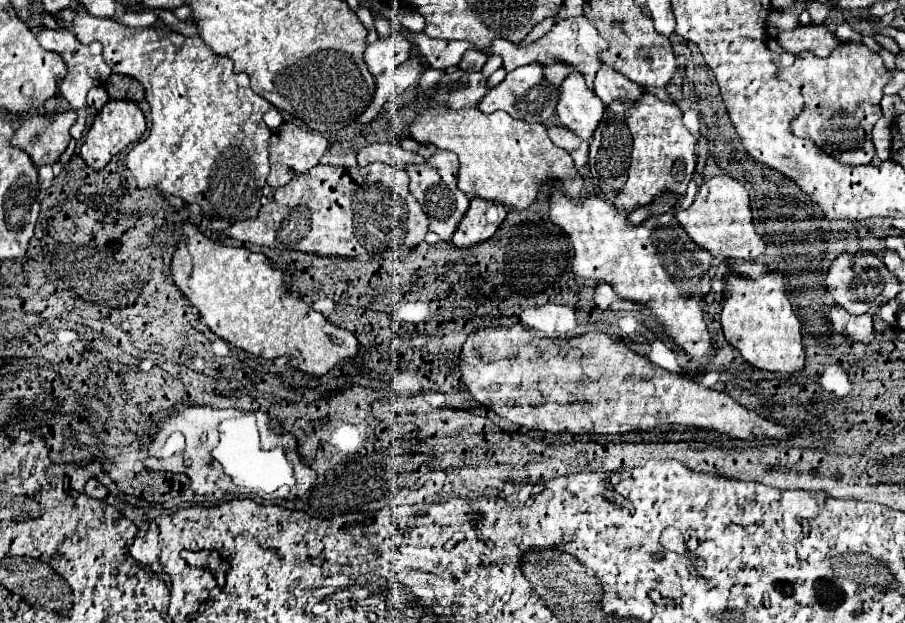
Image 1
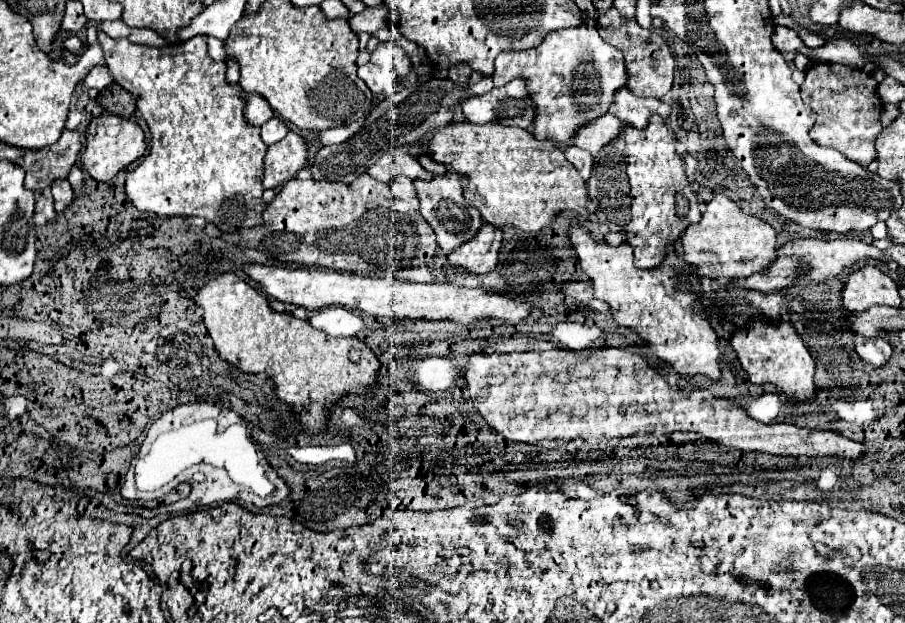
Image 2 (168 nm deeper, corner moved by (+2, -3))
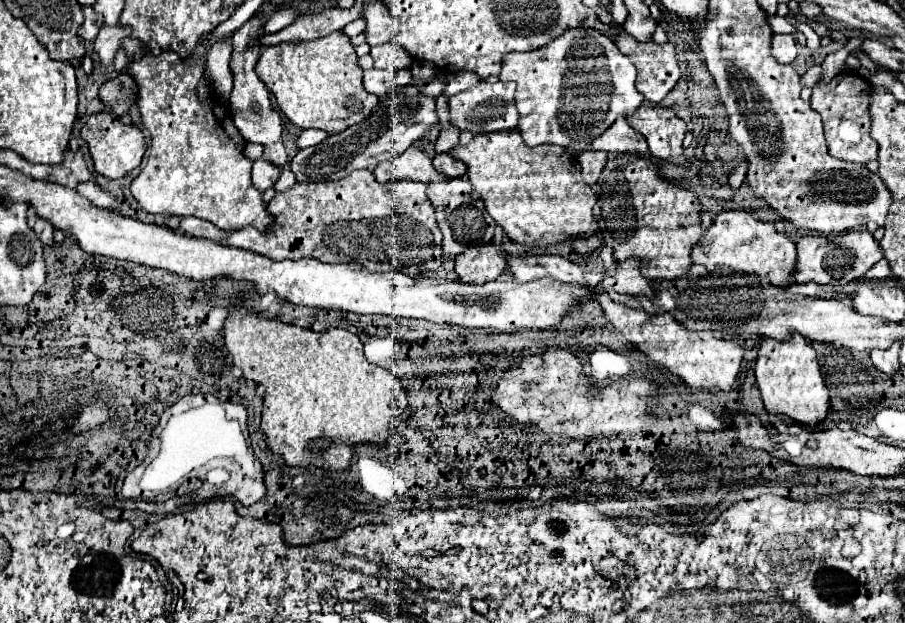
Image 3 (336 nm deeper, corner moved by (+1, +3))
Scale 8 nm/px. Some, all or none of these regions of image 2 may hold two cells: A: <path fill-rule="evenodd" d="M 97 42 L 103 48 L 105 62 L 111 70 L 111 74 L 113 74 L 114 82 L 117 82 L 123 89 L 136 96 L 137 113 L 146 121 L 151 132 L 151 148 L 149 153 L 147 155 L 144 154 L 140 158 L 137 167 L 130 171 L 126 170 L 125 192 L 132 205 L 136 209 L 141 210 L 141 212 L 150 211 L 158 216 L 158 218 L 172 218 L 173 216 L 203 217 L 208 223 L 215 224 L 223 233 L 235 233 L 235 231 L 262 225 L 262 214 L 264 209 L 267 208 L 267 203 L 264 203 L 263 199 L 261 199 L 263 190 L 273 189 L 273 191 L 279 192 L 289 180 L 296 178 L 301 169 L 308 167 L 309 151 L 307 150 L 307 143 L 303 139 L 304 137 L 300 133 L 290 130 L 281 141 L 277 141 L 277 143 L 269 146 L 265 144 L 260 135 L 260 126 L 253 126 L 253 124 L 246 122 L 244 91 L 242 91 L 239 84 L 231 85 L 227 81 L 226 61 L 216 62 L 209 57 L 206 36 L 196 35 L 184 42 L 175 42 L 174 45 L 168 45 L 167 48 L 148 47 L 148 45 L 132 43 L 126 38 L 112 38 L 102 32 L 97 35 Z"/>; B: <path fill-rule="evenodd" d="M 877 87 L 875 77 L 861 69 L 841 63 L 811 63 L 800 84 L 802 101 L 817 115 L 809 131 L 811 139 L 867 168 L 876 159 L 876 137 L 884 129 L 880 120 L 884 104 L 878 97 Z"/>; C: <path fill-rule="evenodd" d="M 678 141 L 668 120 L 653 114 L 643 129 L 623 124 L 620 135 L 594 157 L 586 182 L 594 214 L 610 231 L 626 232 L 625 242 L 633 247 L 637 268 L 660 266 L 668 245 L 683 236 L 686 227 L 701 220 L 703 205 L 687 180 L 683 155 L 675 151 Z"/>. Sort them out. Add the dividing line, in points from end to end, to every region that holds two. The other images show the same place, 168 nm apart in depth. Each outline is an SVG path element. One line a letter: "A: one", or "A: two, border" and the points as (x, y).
A: two, border (268, 146), (263, 157), (262, 186), (264, 188)
B: one
C: one

